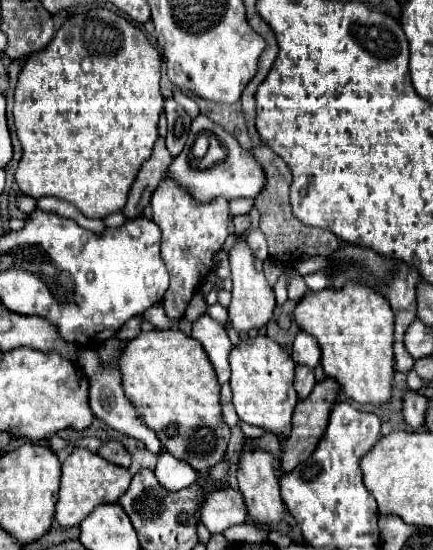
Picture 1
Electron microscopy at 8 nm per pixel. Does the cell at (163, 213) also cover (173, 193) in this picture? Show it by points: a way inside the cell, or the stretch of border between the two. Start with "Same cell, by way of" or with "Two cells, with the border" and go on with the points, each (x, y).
Same cell, by way of (168, 203)

